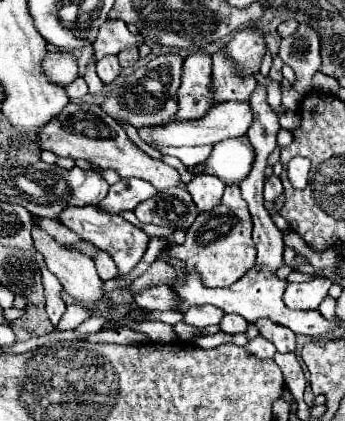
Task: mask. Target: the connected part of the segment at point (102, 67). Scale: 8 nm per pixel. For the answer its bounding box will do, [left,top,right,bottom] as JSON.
[97,56,121,86]

